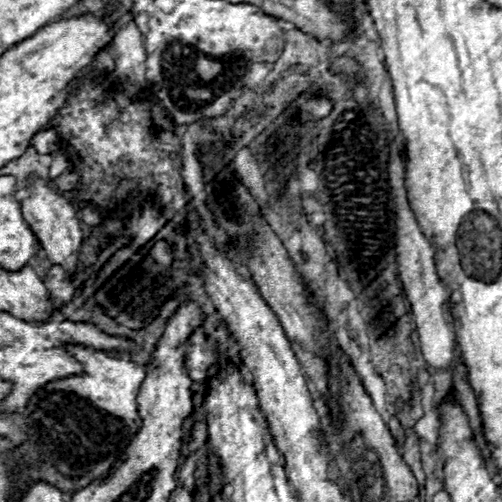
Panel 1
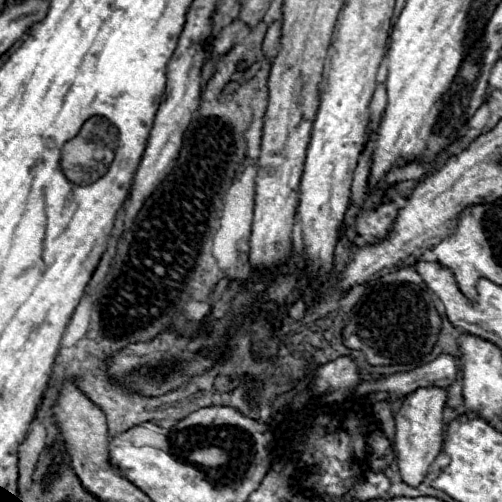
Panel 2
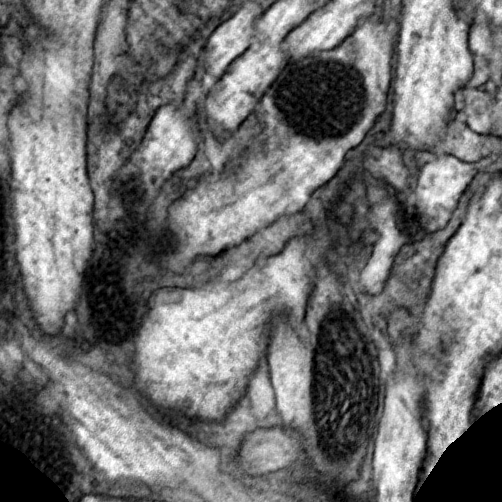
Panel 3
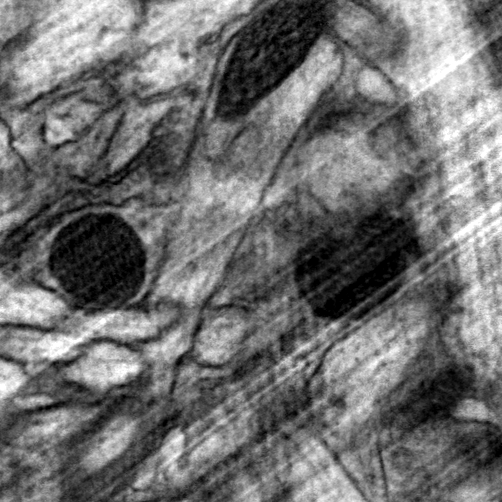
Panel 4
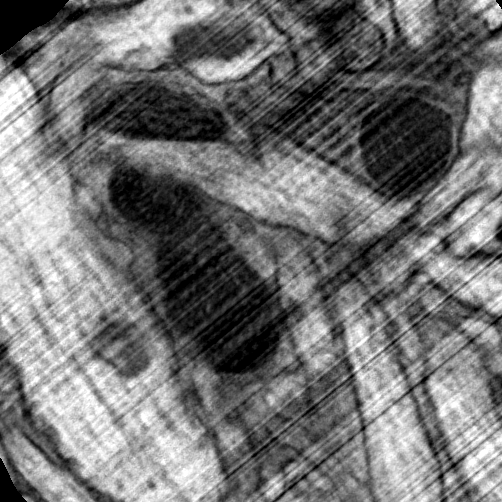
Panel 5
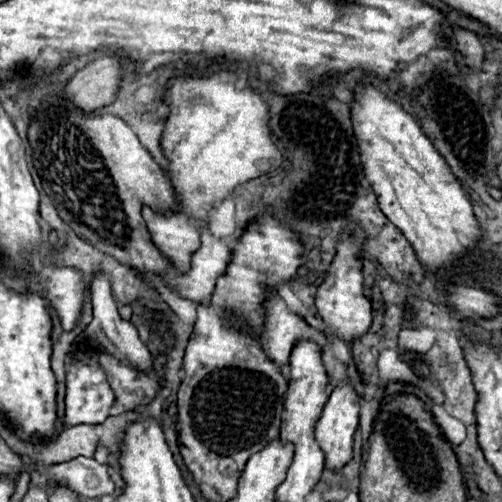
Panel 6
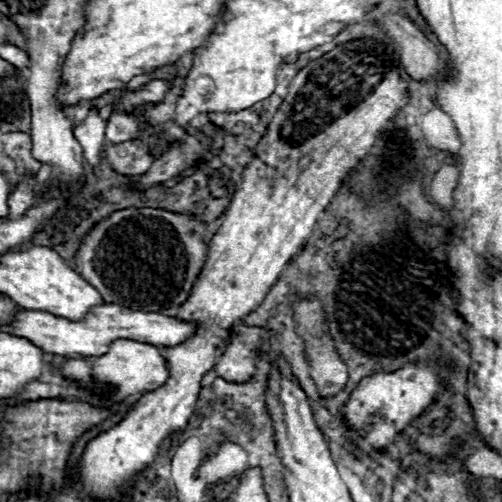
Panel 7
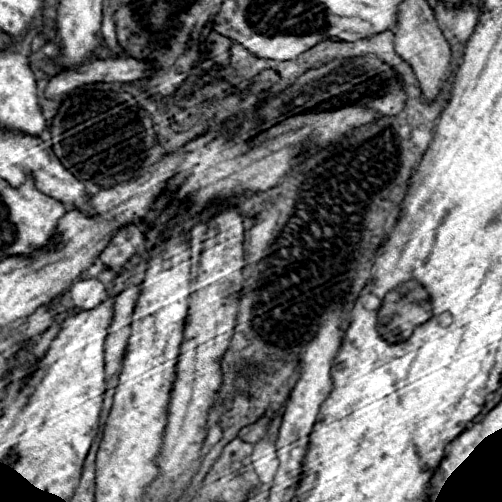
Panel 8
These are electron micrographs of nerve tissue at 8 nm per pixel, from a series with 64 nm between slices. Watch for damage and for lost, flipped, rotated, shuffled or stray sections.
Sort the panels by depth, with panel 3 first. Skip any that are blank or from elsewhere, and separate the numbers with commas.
3, 6, 4, 7, 5, 8, 2, 1

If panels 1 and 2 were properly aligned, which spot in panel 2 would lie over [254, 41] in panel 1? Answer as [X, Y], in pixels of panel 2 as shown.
[151, 450]

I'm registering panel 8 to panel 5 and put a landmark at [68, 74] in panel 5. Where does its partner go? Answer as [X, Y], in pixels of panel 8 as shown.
[432, 37]

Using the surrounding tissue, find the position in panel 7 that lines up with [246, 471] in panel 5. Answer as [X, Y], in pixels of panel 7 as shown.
[458, 440]

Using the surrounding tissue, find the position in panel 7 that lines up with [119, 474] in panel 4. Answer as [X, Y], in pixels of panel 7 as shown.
[131, 475]

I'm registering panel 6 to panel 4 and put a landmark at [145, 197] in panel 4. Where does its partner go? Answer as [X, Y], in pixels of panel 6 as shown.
[187, 346]

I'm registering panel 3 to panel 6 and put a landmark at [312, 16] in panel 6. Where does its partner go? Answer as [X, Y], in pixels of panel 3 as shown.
[60, 402]

